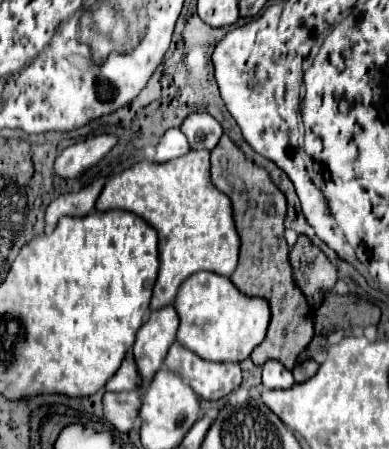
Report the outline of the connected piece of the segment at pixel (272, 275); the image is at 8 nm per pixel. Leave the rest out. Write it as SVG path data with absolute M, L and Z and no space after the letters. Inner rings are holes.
M224 134L216 148L210 152L212 160L212 182L218 190L230 196L234 208L234 222L240 234L240 262L230 280L238 286L240 292L248 296L260 296L270 302L272 320L268 334L262 344L254 348L250 358L254 364L262 366L266 360L280 360L288 370L294 368L298 354L308 346L314 336L314 312L308 306L302 290L294 282L294 272L290 264L290 250L284 240L284 218L286 218L286 198L272 184L268 172L258 168L248 160L238 146ZM228 178L240 178L242 188L230 184Z

